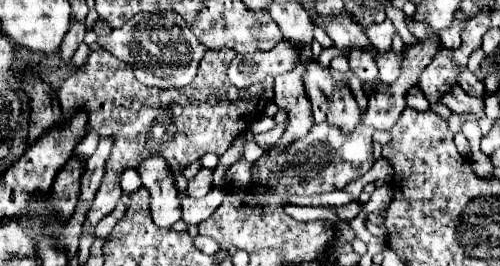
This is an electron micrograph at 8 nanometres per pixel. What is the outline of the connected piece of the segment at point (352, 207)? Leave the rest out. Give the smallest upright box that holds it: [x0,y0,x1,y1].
[336,202,358,224]

